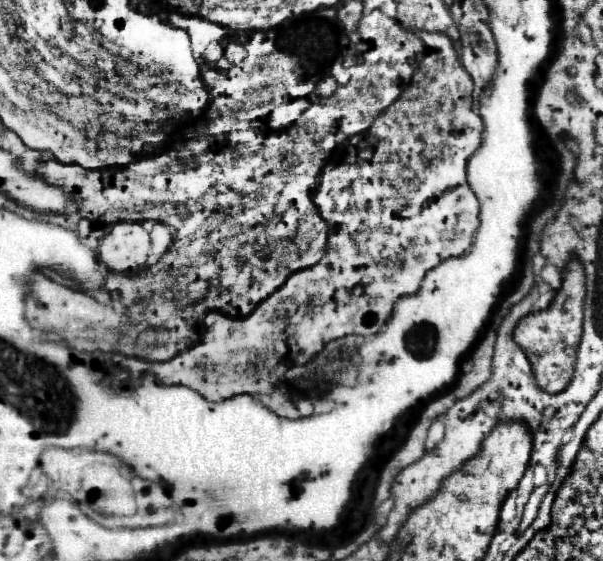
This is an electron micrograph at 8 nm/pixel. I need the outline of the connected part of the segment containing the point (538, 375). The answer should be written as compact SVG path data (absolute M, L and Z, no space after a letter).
M573 257L565 267L563 283L557 289L557 295L551 301L551 305L543 311L525 315L513 331L515 343L525 351L533 367L537 387L547 393L561 393L573 377L575 353L583 333L583 299L585 299L585 269L583 263L577 257Z

